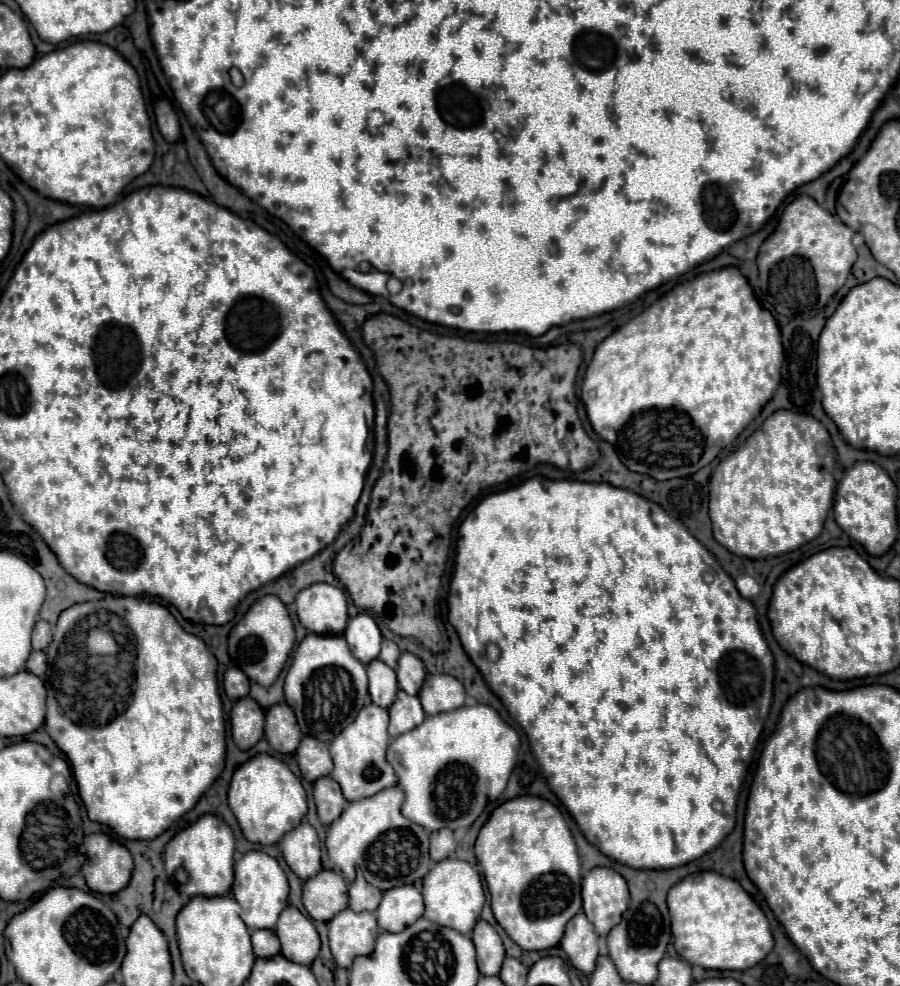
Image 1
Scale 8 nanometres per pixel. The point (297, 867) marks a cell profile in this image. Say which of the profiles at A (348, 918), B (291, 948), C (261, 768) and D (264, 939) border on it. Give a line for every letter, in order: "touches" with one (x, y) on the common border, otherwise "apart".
A: apart
B: apart
C: touches (290, 831)
D: apart

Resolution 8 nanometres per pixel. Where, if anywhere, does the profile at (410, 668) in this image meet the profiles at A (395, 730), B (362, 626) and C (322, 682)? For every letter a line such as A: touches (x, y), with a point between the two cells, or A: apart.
A: touches (407, 692)
B: apart
C: apart

